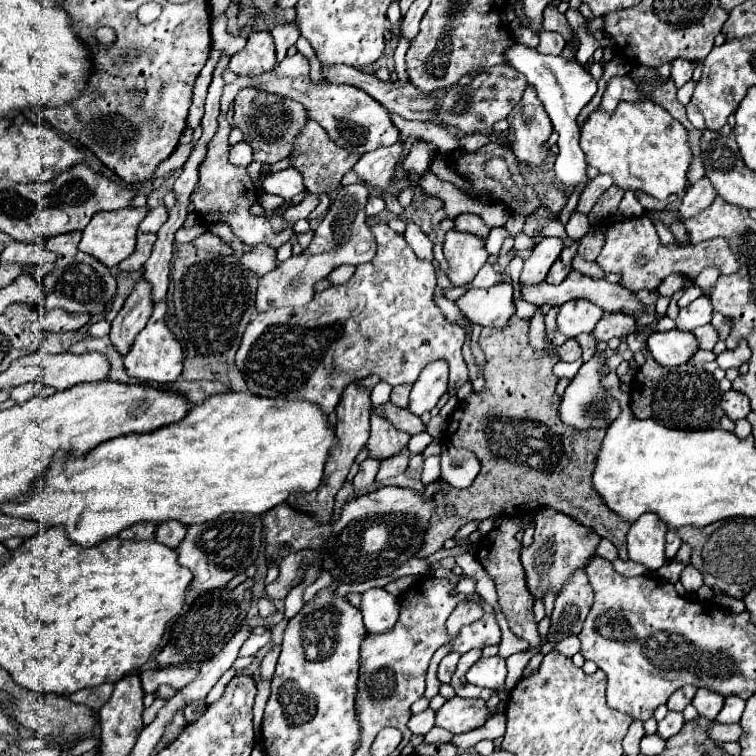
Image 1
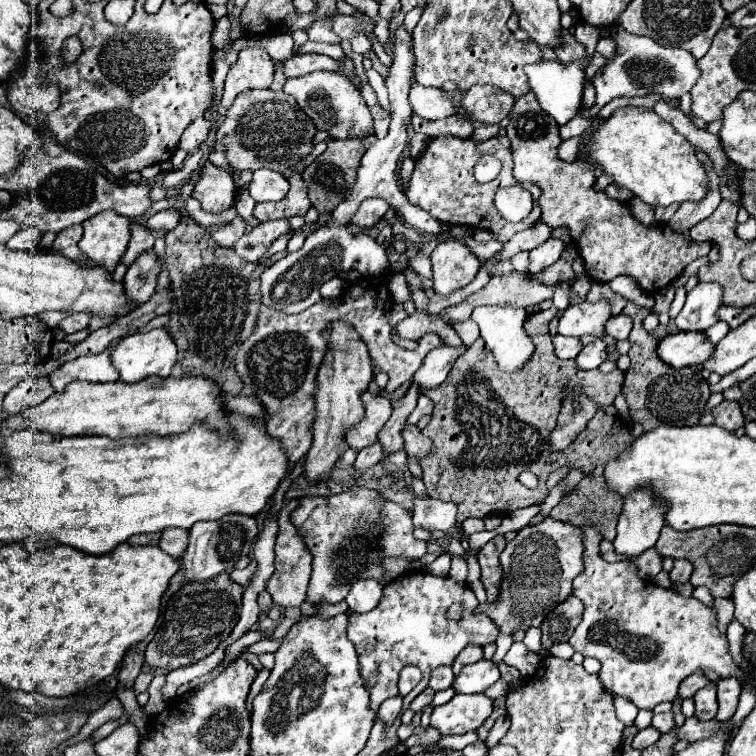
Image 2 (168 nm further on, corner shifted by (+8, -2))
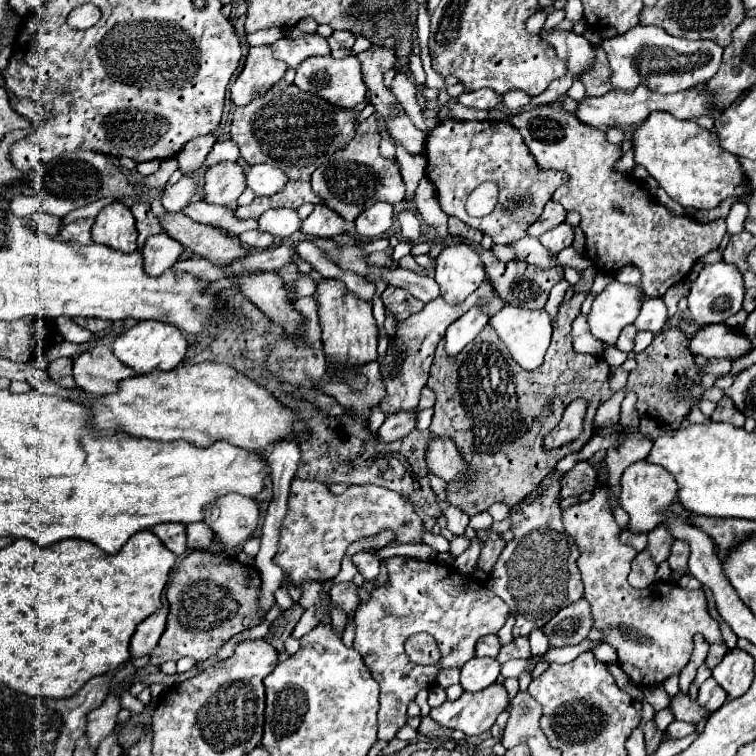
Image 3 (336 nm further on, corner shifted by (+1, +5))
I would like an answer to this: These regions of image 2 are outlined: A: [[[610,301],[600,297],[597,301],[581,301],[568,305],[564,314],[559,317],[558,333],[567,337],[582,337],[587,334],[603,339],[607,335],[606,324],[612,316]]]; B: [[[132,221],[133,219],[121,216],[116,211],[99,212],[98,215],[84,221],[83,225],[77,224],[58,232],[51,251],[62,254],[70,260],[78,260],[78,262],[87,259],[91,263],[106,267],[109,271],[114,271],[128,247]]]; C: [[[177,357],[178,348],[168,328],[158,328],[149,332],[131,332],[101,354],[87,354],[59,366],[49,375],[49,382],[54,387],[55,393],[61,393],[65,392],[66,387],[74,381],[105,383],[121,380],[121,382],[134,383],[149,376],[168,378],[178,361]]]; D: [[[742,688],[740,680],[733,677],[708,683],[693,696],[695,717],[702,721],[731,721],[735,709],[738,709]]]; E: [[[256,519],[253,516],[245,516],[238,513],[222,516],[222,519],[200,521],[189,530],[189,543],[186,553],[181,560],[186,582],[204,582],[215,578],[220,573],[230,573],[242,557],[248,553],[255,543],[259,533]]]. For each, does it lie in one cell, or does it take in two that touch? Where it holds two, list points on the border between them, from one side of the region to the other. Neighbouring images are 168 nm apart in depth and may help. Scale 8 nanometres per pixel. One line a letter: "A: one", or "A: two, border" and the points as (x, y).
A: one
B: two, border (83, 225), (82, 235), (77, 245), (87, 258)
C: two, border (112, 347), (109, 357), (111, 364), (118, 373), (119, 379)
D: two, border (715, 683), (716, 701), (718, 704), (715, 718)
E: one

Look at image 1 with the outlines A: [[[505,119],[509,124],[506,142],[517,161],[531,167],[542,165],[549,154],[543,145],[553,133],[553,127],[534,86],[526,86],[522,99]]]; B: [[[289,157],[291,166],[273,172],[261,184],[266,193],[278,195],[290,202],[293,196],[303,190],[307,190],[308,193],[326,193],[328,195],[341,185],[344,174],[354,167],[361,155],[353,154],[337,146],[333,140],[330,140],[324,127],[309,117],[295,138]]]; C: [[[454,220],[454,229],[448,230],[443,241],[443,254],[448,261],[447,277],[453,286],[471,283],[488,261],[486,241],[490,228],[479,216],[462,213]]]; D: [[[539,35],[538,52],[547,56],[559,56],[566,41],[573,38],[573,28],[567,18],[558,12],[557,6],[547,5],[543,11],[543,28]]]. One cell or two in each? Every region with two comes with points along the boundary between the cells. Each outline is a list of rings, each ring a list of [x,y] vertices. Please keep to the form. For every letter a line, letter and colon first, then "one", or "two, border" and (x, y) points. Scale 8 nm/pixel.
A: one
B: two, border (291, 165), (301, 174), (305, 189)
C: two, border (454, 229), (475, 233), (484, 240)
D: two, border (542, 28), (554, 30), (566, 40)

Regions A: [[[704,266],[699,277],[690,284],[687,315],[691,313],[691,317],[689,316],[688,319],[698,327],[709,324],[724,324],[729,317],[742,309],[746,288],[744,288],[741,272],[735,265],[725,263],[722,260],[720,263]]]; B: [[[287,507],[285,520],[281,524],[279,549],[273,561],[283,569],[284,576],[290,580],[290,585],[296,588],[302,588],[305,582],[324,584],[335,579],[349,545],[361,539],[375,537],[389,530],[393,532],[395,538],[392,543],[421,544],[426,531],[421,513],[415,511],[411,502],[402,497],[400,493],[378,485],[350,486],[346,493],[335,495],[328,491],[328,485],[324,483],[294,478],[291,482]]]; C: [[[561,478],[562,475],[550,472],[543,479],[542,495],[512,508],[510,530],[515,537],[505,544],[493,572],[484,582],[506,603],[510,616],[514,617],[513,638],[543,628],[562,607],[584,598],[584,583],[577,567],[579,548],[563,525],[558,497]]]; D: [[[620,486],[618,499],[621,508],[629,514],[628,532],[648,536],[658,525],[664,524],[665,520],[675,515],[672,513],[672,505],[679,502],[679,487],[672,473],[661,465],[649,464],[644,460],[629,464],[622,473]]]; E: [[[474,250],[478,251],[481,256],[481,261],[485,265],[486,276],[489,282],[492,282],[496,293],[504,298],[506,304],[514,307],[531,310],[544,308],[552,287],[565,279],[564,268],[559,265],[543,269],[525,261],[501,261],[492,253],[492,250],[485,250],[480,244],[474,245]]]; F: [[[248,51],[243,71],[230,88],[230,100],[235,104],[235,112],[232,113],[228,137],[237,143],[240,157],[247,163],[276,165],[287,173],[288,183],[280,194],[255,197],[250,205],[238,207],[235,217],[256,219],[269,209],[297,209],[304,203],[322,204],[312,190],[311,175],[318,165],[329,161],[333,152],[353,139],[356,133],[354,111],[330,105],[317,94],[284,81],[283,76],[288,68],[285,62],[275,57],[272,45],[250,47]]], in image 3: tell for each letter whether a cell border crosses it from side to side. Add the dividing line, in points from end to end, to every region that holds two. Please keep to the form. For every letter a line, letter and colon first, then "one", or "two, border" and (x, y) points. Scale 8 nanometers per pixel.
A: one
B: one
C: one
D: one
E: one
F: two, border (282, 80), (279, 79), (246, 104), (235, 106)

